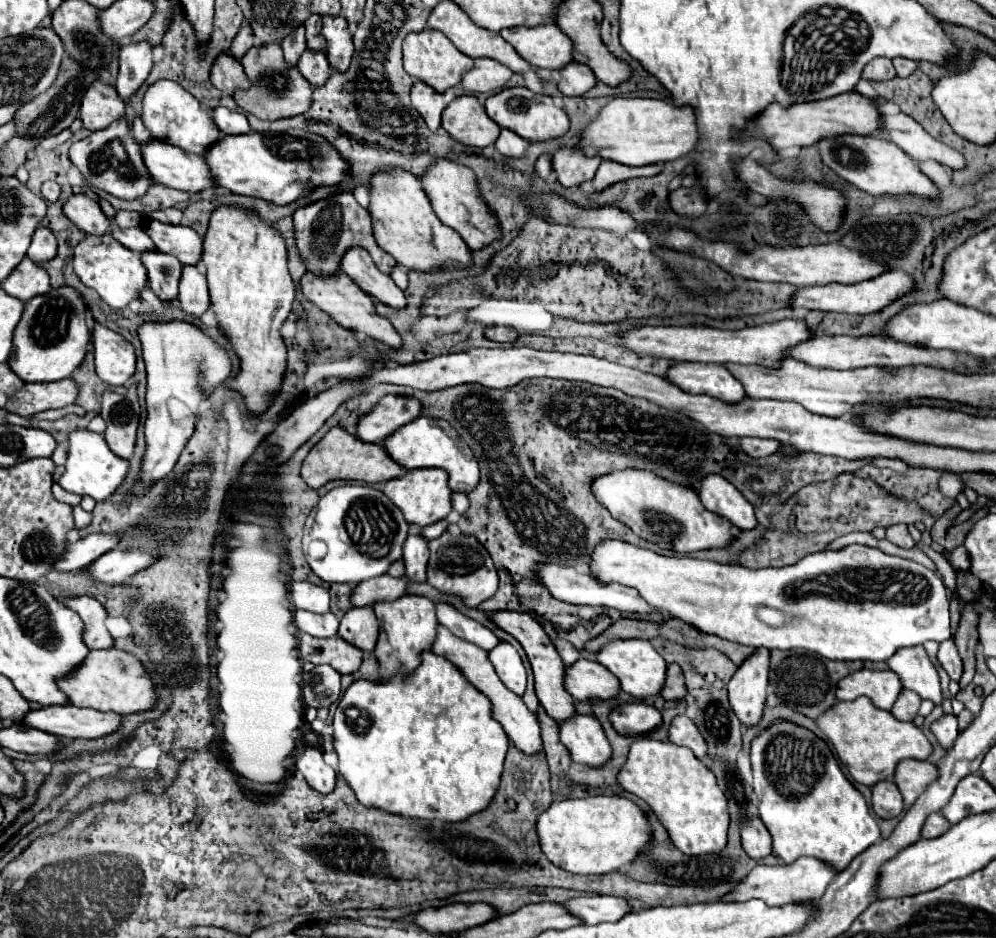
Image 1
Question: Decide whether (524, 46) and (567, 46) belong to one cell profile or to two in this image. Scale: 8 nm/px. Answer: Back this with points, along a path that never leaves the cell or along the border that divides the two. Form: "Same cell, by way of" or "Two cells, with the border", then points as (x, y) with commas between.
Same cell, by way of (534, 45)

